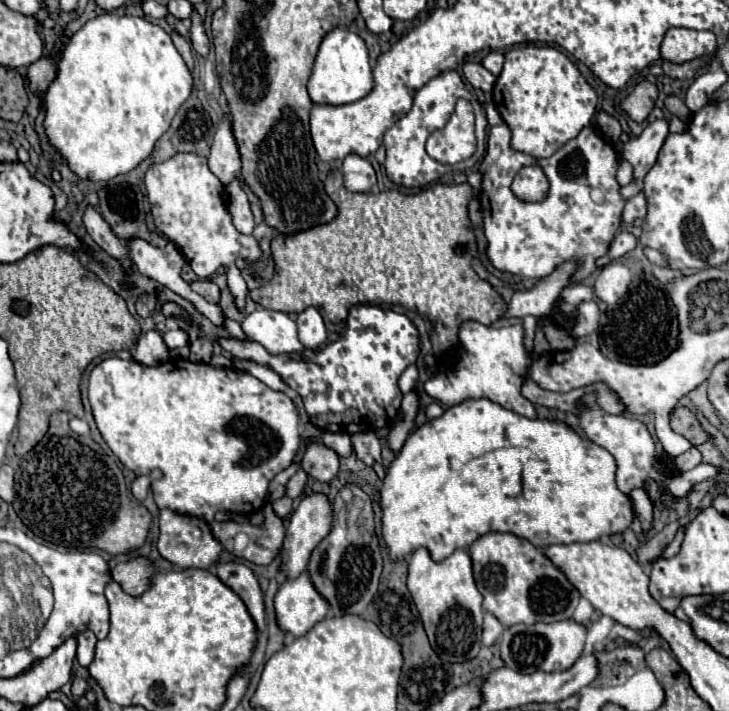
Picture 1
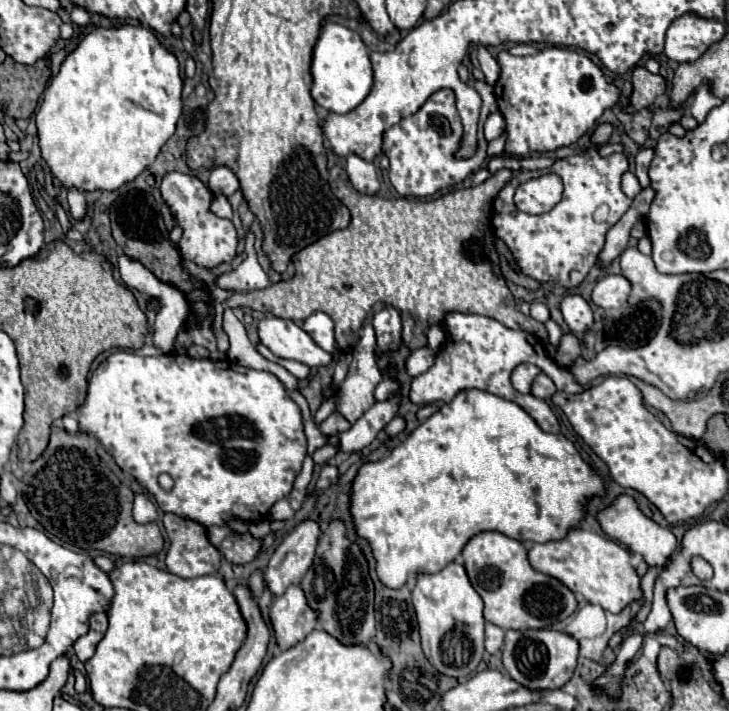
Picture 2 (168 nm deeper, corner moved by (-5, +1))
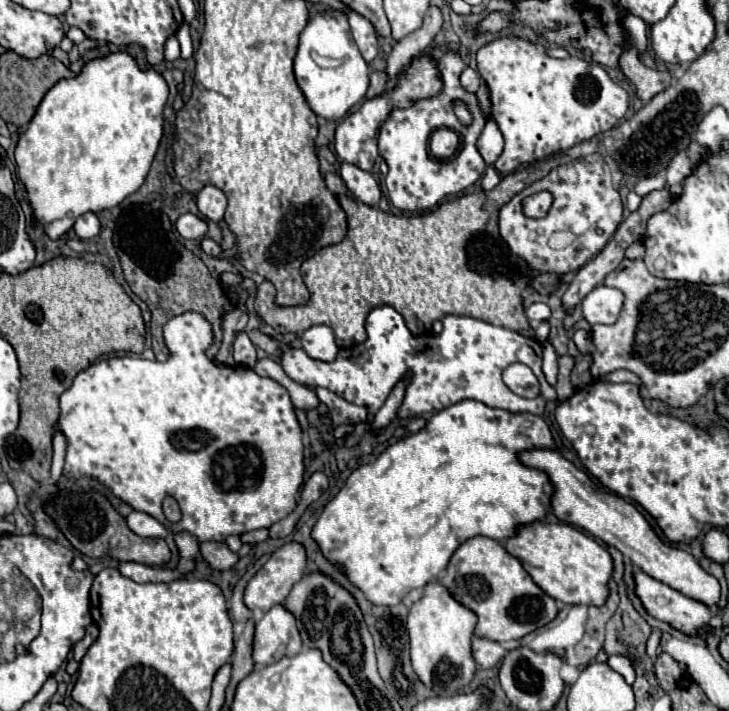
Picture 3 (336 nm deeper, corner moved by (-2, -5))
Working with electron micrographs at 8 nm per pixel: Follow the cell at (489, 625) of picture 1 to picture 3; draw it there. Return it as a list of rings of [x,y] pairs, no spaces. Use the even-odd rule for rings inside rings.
[[[473,637],[473,659],[477,661],[479,667],[491,669],[493,665],[497,665],[501,661],[503,655],[505,655],[505,649],[497,641]]]

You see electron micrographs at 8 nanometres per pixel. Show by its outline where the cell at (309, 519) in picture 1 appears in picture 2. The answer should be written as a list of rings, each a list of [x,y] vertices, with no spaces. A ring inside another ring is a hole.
[[[302,521],[274,551],[264,569],[266,587],[274,597],[282,595],[290,585],[298,585],[312,565],[320,527],[316,521]]]

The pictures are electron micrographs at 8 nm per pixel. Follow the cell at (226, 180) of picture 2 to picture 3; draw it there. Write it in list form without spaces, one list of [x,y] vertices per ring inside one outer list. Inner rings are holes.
[[[205,187],[197,193],[197,207],[205,219],[221,221],[227,209],[227,195],[219,187]]]

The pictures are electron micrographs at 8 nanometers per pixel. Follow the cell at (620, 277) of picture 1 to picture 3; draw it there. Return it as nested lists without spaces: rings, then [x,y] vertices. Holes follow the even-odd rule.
[[[597,285],[581,303],[585,319],[595,325],[595,323],[615,323],[619,317],[619,311],[623,309],[623,293],[619,289],[607,287],[607,285]]]

